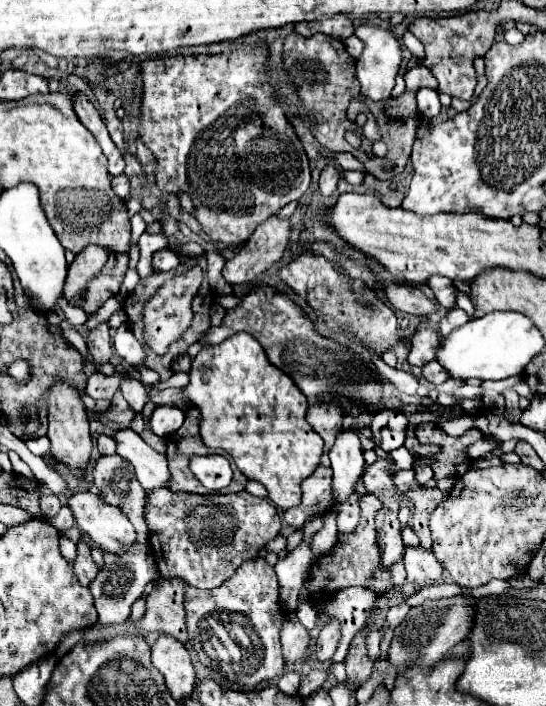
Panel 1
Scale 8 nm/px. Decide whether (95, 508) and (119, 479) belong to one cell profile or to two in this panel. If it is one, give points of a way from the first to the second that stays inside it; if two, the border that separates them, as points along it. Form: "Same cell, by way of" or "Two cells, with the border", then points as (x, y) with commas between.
Two cells, with the border (100, 496), (104, 502), (120, 507), (120, 510), (124, 512), (129, 518), (130, 523), (134, 526), (137, 533), (137, 541)

